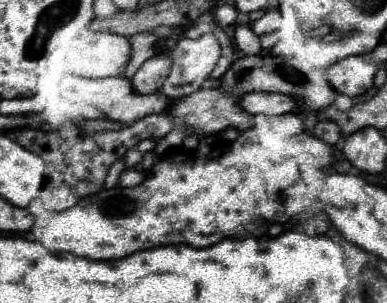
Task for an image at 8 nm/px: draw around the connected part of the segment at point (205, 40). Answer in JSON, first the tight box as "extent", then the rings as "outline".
{"extent":[168,34,220,82],"outline":[[[214,34],[196,40],[182,38],[170,56],[172,72],[168,78],[198,78],[198,82],[204,82],[220,58],[220,44]]]}

